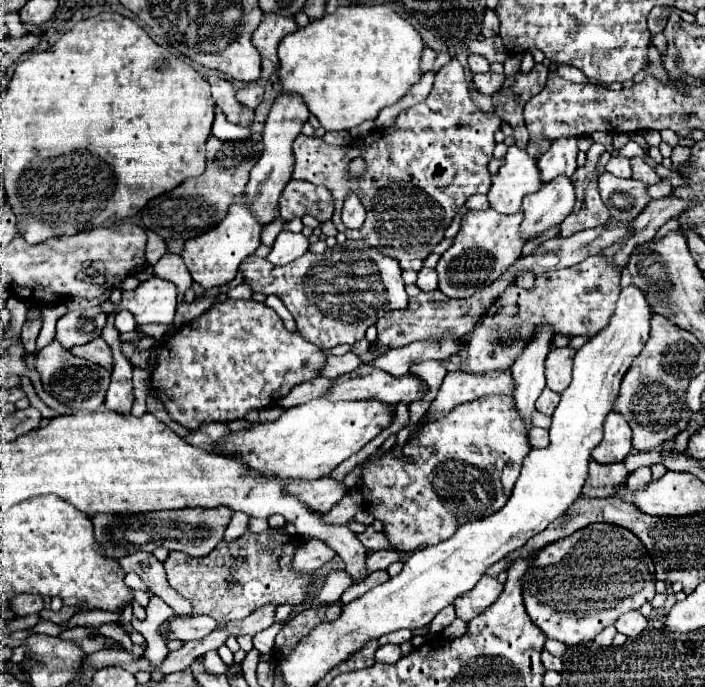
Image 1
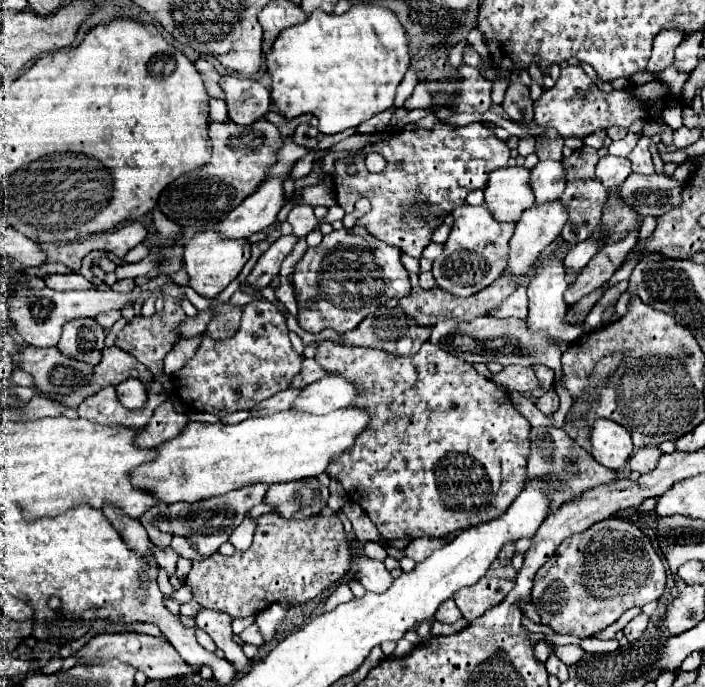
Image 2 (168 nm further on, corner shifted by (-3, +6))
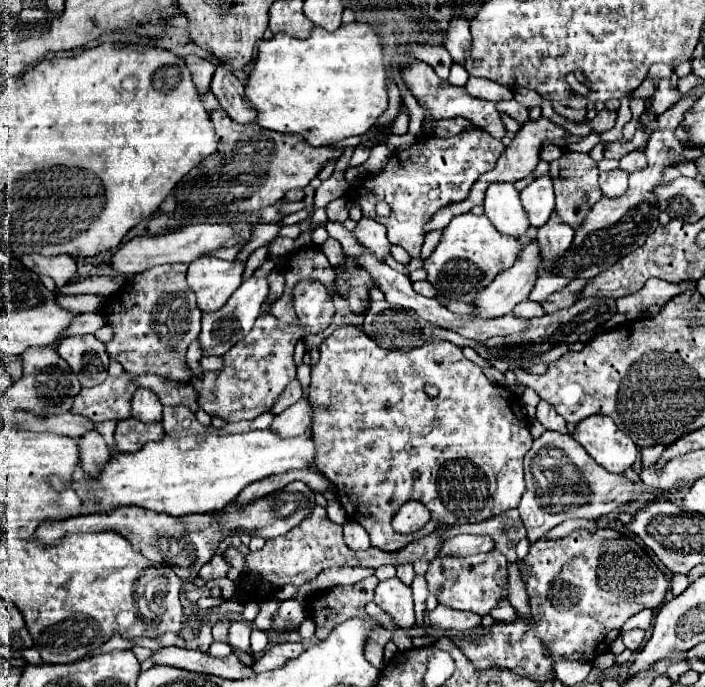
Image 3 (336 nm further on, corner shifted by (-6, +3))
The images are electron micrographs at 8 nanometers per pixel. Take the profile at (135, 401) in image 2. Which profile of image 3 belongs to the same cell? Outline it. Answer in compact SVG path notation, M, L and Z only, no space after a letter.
M139 387L133 393L133 397L131 397L131 417L139 419L143 423L151 423L155 419L161 419L161 411L163 411L163 405L159 403L159 399L151 391Z

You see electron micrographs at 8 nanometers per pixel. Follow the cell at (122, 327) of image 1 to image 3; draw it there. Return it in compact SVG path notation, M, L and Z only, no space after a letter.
M97 311L97 313L83 313L79 315L79 319L75 319L75 323L71 325L71 329L67 329L67 335L77 335L77 333L95 333L97 329L101 329L105 325L105 313Z

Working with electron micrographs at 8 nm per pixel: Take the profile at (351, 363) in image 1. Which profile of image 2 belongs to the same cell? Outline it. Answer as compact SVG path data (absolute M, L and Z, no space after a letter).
M314 358L304 360L302 370L298 372L296 380L292 380L292 388L304 388L304 386L308 386L308 384L312 384L312 382L324 378L324 376L326 376L326 372L318 366L318 362Z

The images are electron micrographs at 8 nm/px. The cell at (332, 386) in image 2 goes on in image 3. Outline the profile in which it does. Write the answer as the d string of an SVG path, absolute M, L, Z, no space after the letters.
M299 399L291 407L287 407L283 413L275 415L271 429L279 431L281 435L287 435L287 437L301 435L307 431L307 427L311 427L315 411L317 411L317 407L309 399Z

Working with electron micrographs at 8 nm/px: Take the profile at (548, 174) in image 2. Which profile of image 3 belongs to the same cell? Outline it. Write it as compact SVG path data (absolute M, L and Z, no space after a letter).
M541 175L541 177L533 179L521 191L521 203L529 215L531 227L543 227L555 211L553 179L549 175Z

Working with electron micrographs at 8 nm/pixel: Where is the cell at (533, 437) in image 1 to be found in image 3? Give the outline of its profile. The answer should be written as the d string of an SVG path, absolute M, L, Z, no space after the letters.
M545 431L533 441L525 455L525 483L527 489L517 511L531 543L567 519L599 519L609 515L619 503L625 503L645 487L643 483L631 483L623 475L605 471L569 433L563 435L557 431Z

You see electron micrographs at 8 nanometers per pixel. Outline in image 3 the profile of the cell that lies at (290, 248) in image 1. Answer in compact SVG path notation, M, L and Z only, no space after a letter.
M249 277L241 283L241 287L229 297L229 301L211 313L203 313L201 319L201 333L199 341L203 347L203 355L223 355L227 353L237 341L241 341L253 327L257 315L261 313L261 305L269 295L269 283L267 277Z

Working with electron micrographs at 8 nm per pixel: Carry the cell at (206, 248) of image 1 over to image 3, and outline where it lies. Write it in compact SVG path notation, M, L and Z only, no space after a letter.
M213 255L197 257L187 271L189 289L197 295L201 311L217 311L227 303L243 281L245 263L239 259L225 261Z

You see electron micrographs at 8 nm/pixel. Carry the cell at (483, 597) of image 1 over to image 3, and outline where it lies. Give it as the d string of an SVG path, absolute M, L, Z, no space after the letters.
M495 549L489 553L471 555L467 559L433 559L427 570L428 590L437 595L439 603L451 609L471 611L485 617L503 599L503 589L507 589L509 583L507 567L507 557Z

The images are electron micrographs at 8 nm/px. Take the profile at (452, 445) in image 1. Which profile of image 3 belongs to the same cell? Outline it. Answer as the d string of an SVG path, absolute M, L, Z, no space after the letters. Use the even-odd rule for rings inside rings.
M341 327L337 331L333 331L321 345L319 345L319 361L311 367L311 391L309 391L309 399L319 405L319 407L333 407L331 411L317 411L315 413L315 423L313 423L313 435L315 439L319 439L319 459L315 459L315 467L319 471L323 471L323 475L337 487L337 499L339 503L345 507L347 517L351 521L357 521L365 527L365 531L371 537L371 545L379 547L383 551L399 551L401 547L405 547L407 543L419 541L421 537L429 535L439 523L447 523L447 525L455 525L455 523L481 523L489 517L501 515L509 509L515 509L519 505L519 499L525 491L525 481L523 481L523 457L525 453L531 449L533 437L529 433L529 419L527 415L515 405L515 399L511 397L511 393L507 389L503 389L501 385L493 385L485 375L483 369L477 367L473 361L465 359L465 355L461 353L461 347L449 343L449 341L433 341L433 343L425 343L419 349L413 349L409 353L403 351L387 351L387 349L379 349L379 345L375 341L371 341L363 329L359 327ZM433 385L439 389L437 397L429 397L425 393L425 387ZM407 501L421 501L423 505L427 505L431 519L427 525L423 525L419 531L409 533L409 535L401 535L395 533L391 529L391 519L393 515L407 503Z

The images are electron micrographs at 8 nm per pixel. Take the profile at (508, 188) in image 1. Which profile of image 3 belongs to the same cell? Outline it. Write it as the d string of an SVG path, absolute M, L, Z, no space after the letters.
M491 183L485 191L485 215L503 235L521 237L529 229L529 217L513 183Z

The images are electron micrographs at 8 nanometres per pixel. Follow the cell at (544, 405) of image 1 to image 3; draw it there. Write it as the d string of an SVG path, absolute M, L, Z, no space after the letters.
M539 401L537 405L537 421L551 431L559 431L559 433L567 433L567 423L565 419L555 411L555 407L551 407L547 401Z

